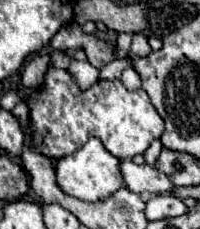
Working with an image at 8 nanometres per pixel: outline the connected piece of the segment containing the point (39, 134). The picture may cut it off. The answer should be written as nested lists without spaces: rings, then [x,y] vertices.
[[[51,67],[39,91],[21,89],[19,93],[31,109],[33,147],[47,157],[61,159],[79,151],[91,137],[97,137],[115,157],[131,159],[145,153],[151,141],[159,139],[163,133],[163,119],[151,105],[149,95],[143,89],[129,91],[119,79],[97,81],[87,91],[79,91],[67,71]]]

